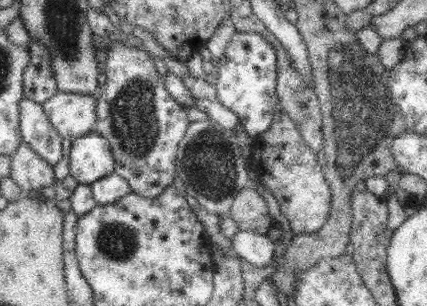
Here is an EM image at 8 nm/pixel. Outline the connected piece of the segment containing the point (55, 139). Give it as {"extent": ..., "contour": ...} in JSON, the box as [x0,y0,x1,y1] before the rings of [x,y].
{"extent":[18,97,62,166],"contour":[[[23,97],[18,102],[21,139],[51,166],[61,160],[62,136],[52,127],[42,105]]]}

